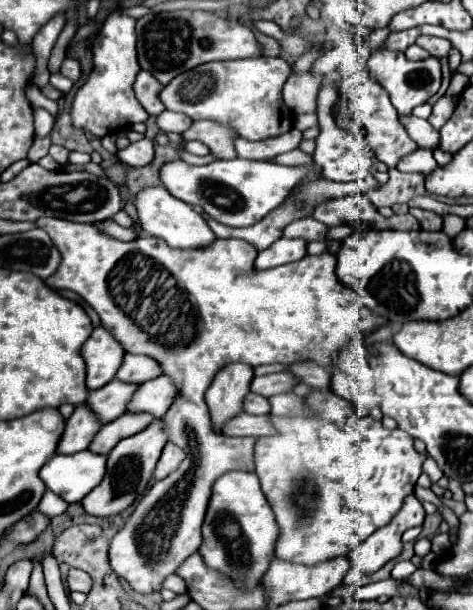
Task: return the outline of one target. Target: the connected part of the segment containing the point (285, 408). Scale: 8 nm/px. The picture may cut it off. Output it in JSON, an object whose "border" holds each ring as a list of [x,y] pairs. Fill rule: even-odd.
{"border":[[[280,393],[280,395],[272,395],[268,397],[270,407],[272,407],[272,415],[292,415],[292,413],[302,413],[304,405],[302,399],[292,395],[292,393]]]}

